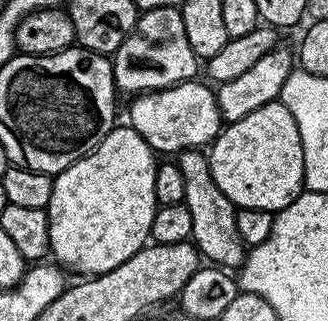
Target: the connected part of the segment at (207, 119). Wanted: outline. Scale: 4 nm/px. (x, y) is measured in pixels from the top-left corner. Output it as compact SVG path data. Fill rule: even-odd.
M193 80L179 82L165 90L137 94L131 99L132 107L128 110L127 121L139 132L142 140L146 140L150 149L160 156L176 156L186 150L207 147L216 141L222 129L216 91L211 85L208 86L203 86L200 80Z

